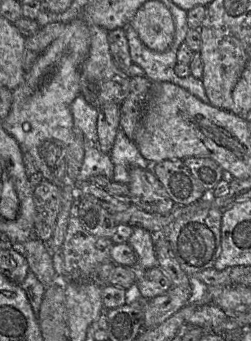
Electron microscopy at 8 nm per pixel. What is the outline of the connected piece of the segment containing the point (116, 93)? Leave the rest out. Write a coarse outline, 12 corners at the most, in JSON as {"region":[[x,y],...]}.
{"region":[[90,25],[80,94],[96,108],[120,105],[130,76],[110,53],[108,30]]}

